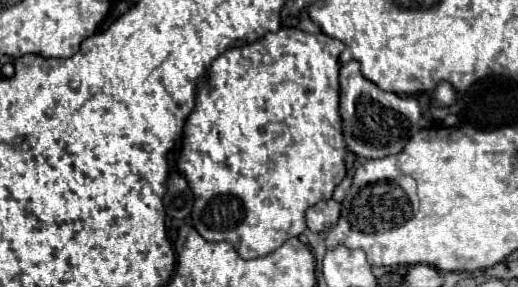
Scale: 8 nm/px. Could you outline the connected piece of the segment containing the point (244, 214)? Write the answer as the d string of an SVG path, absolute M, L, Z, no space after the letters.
M282 27L276 33L266 35L262 41L228 49L224 55L220 55L210 71L206 73L206 83L198 87L196 93L196 107L186 119L184 125L184 145L182 145L182 155L178 159L178 171L180 175L188 181L192 193L194 193L194 205L192 205L192 225L194 229L208 241L228 241L234 245L236 253L242 259L256 259L264 257L272 251L276 251L286 239L298 237L306 229L306 209L310 205L316 205L322 199L332 199L332 193L336 185L344 179L346 167L344 167L344 157L346 157L346 143L342 137L342 125L340 125L340 85L338 85L338 71L340 71L340 53L344 51L344 45L324 33L318 35L308 35L302 33L294 27Z

